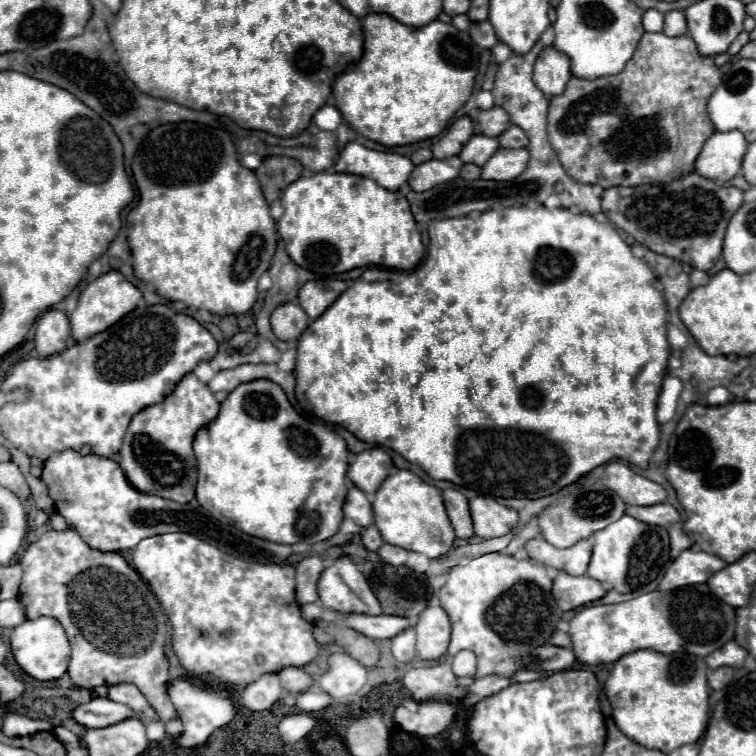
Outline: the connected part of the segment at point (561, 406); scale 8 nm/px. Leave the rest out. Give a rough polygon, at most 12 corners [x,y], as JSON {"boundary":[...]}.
{"boundary":[[567,191],[431,221],[301,409],[489,497],[645,469],[685,273]]}

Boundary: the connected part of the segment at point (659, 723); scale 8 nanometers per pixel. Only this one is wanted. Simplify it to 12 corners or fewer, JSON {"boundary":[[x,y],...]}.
{"boundary":[[637,651],[605,681],[617,727],[647,749],[697,743],[707,665]]}

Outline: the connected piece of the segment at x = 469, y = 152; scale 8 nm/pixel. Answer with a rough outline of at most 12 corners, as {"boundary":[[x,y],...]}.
{"boundary":[[473,135],[459,153],[463,163],[483,165],[499,143]]}

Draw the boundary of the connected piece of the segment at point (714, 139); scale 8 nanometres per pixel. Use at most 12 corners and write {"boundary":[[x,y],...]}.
{"boundary":[[715,131],[703,145],[695,173],[729,181],[741,173],[747,149],[737,131]]}

